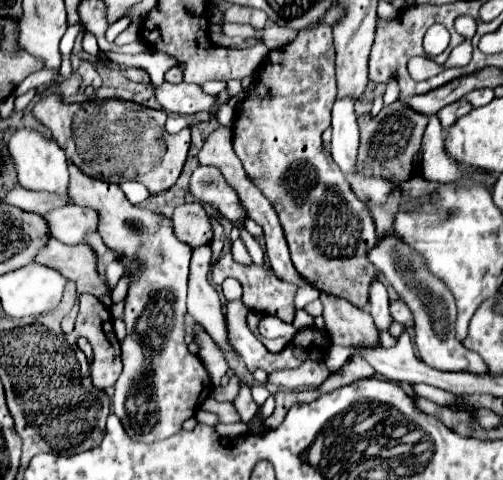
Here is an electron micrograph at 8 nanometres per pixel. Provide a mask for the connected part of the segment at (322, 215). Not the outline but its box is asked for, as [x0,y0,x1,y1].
[233,26,377,308]

